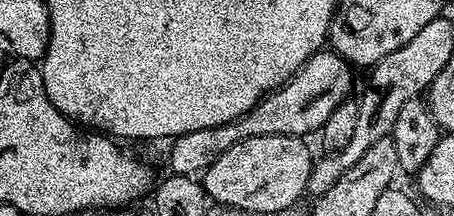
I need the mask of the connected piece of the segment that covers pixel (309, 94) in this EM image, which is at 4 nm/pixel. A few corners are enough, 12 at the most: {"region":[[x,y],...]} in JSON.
{"region":[[322,48],[239,118],[171,143],[171,173],[203,175],[254,136],[304,138],[349,101],[353,67]]}

